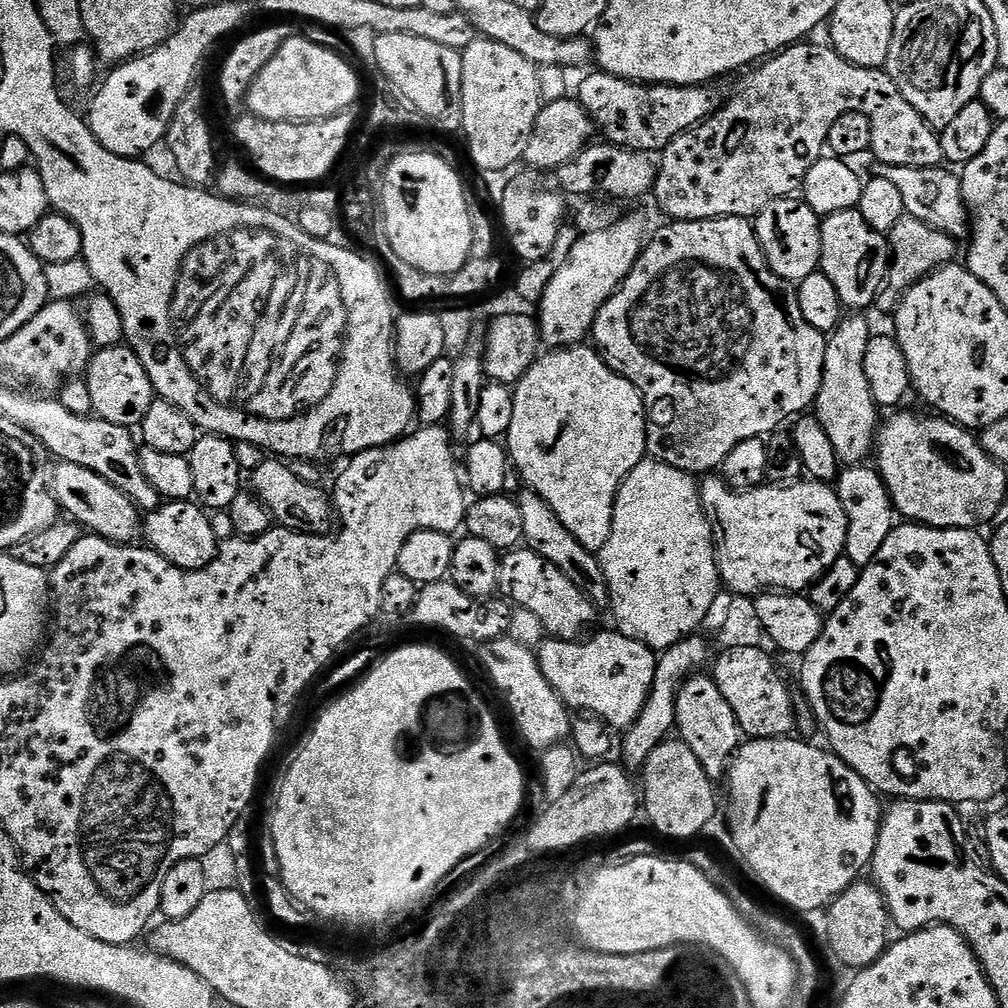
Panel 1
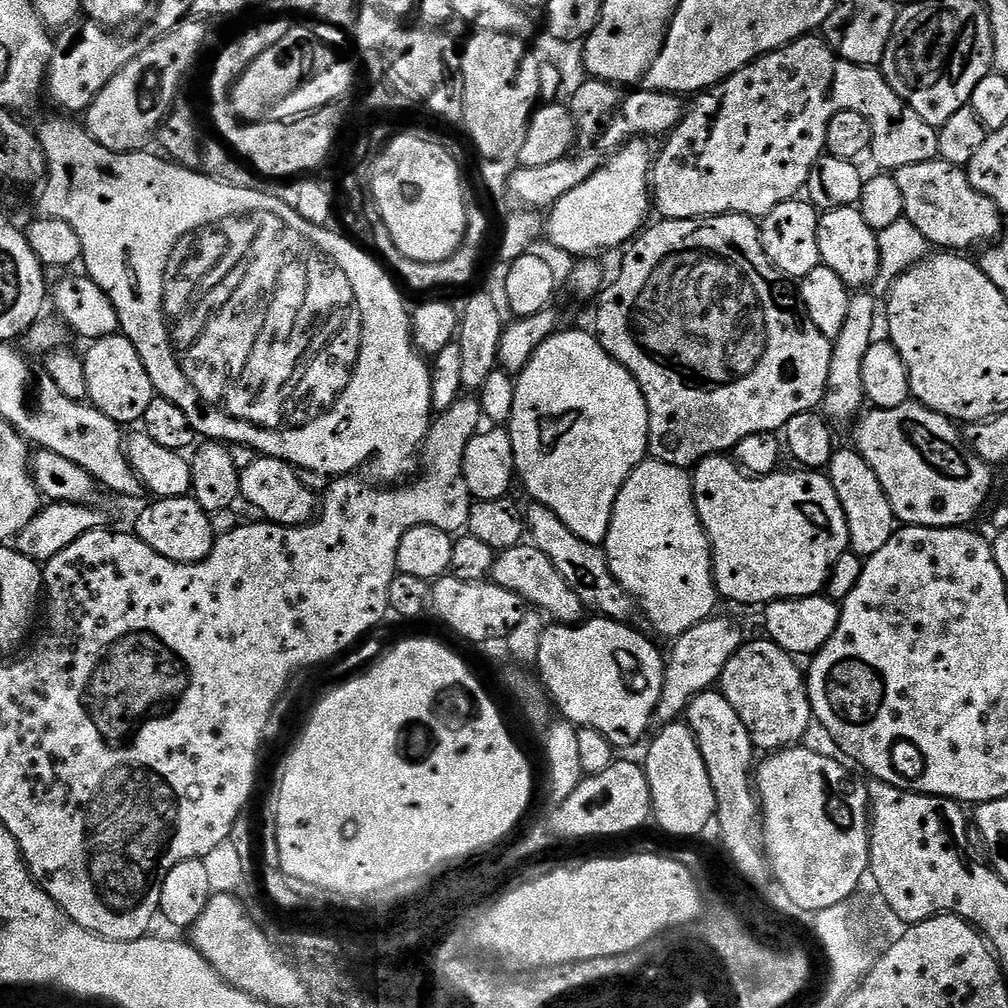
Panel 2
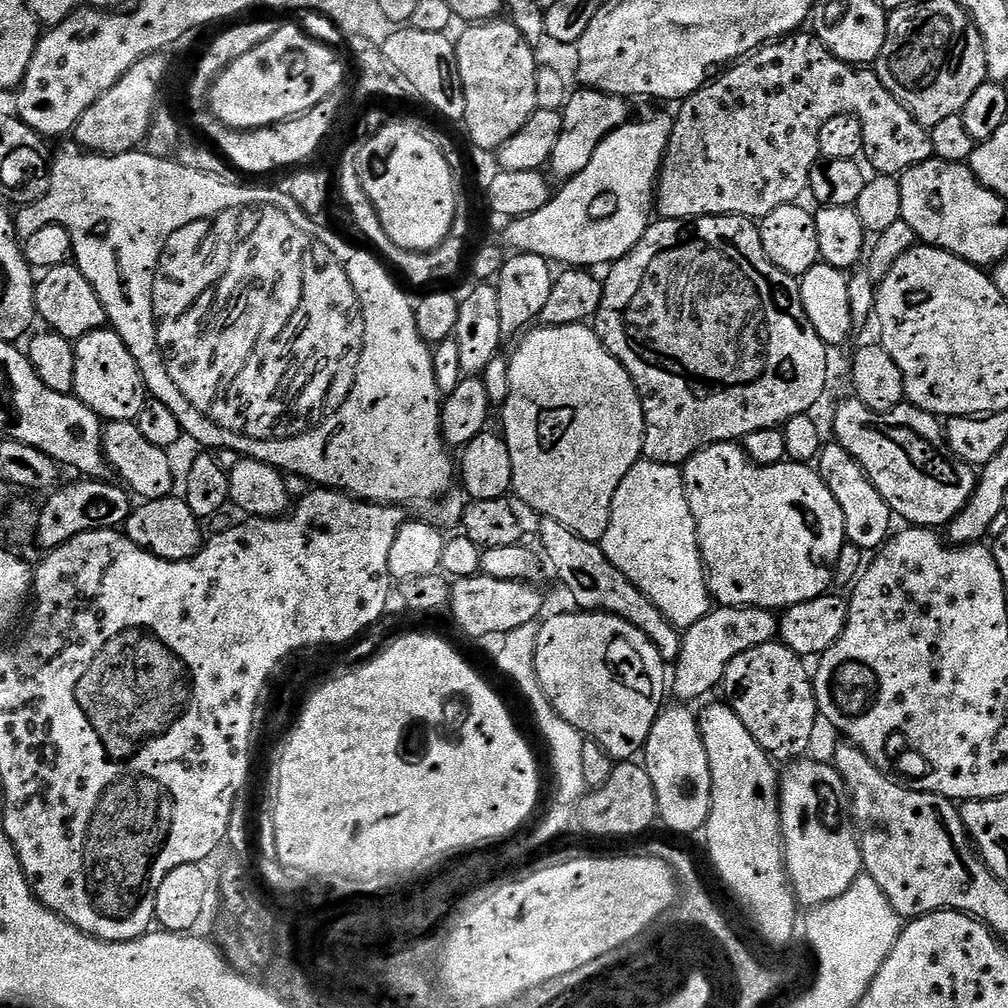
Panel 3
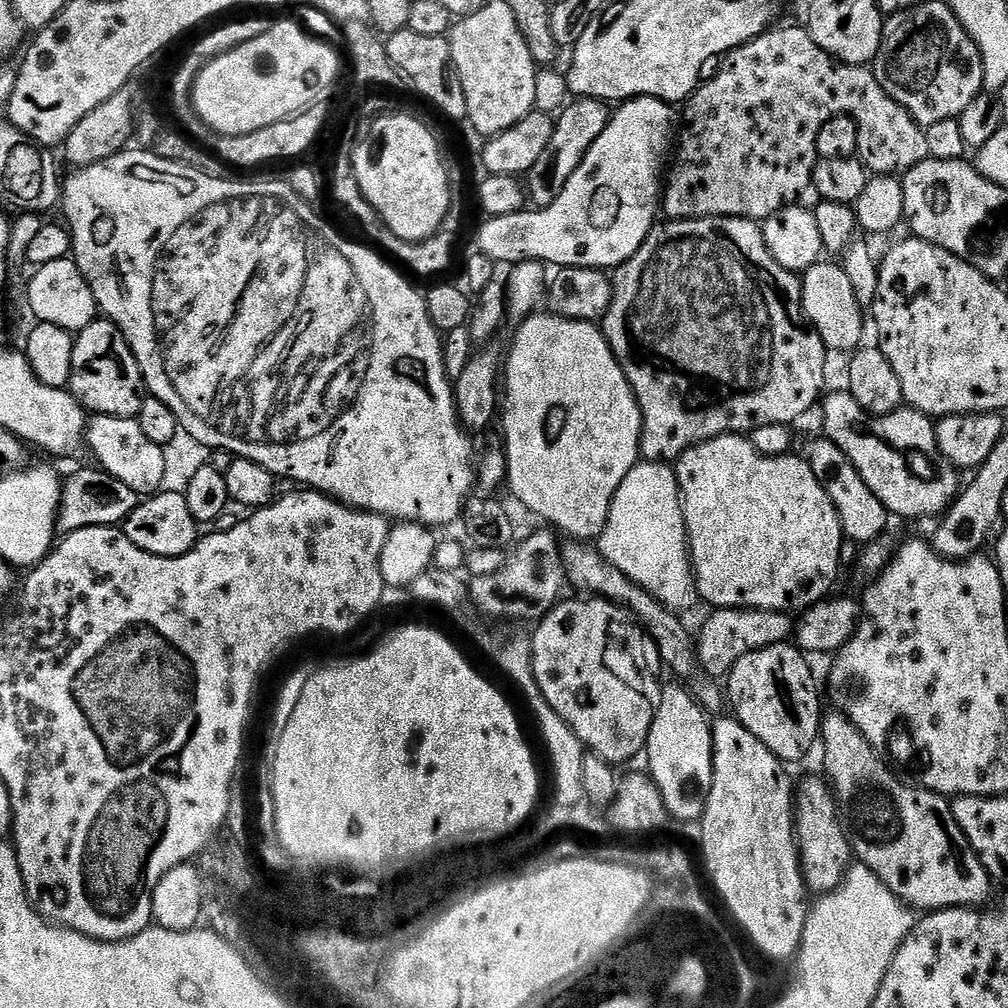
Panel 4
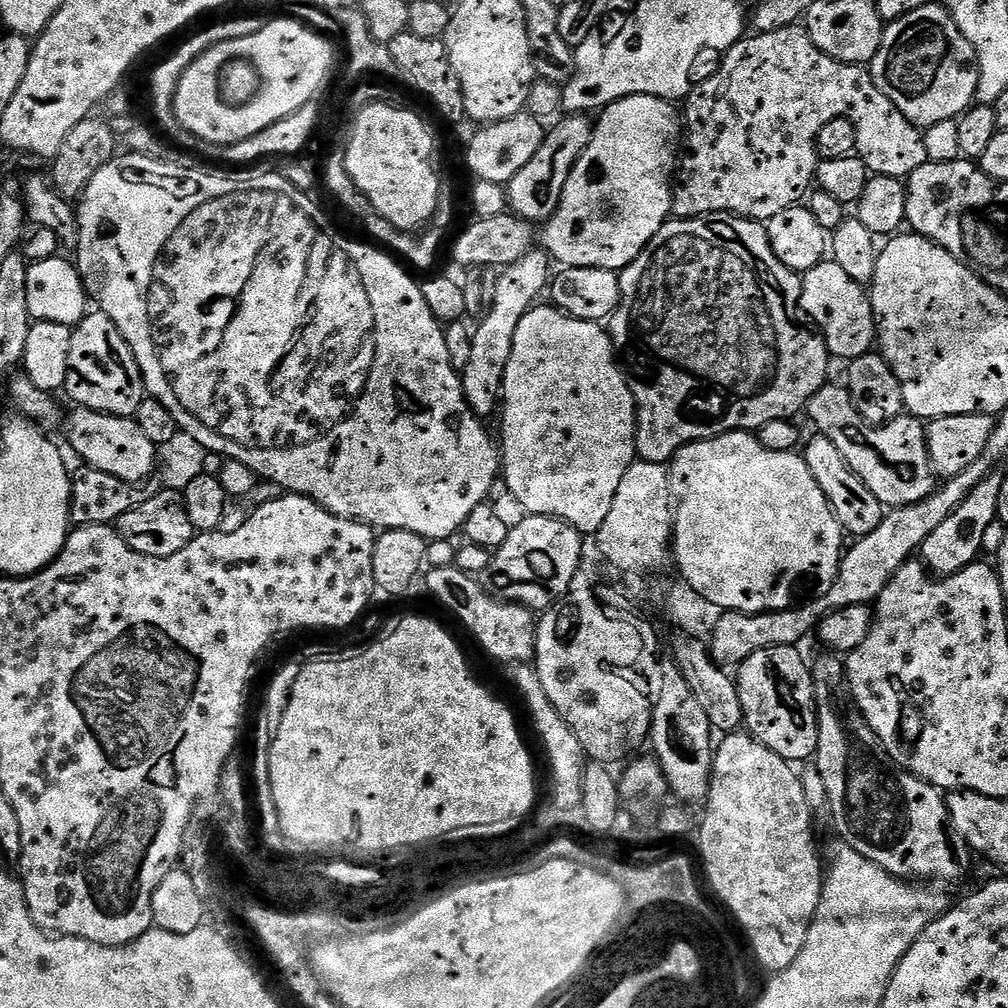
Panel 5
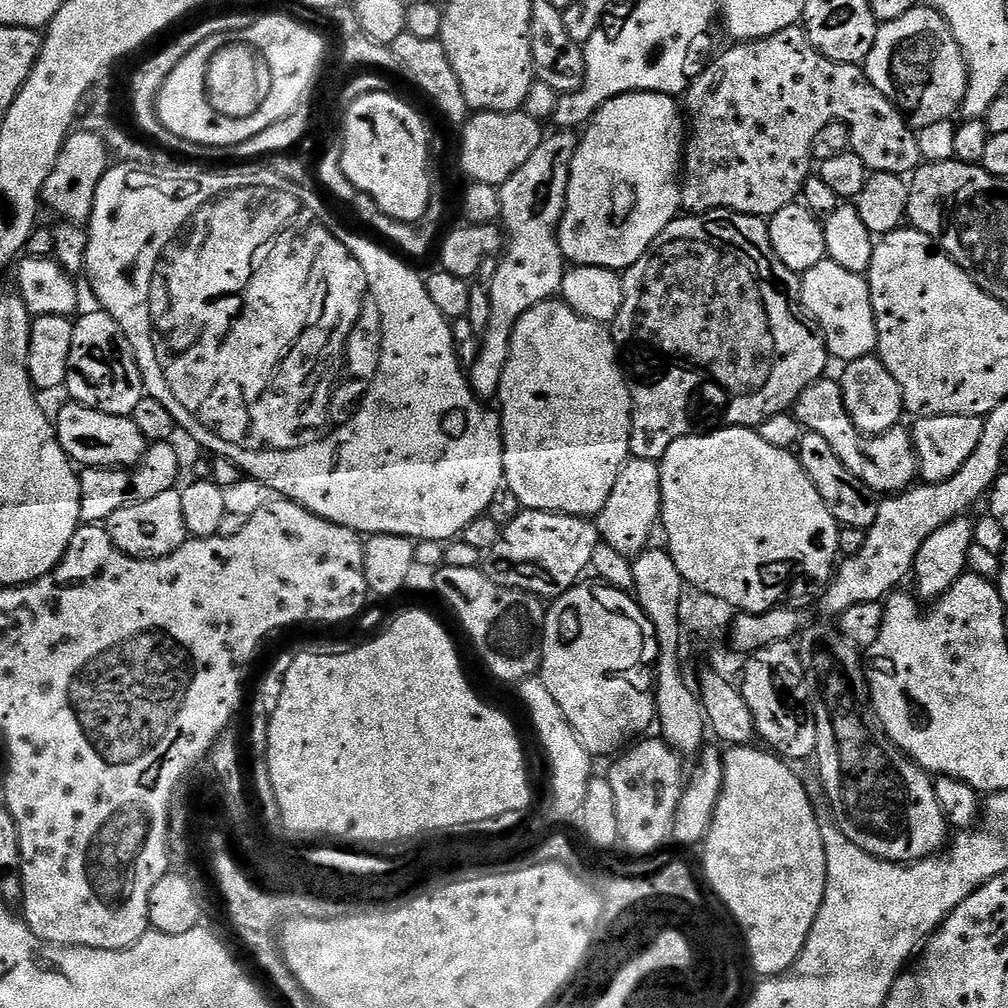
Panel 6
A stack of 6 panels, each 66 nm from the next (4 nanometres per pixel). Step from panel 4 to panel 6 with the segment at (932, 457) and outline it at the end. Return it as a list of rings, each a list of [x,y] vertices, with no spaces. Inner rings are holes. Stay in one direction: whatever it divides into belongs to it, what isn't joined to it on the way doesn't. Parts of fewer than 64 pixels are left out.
[[[835,379],[815,380],[796,400],[794,415],[801,429],[818,434],[830,442],[834,454],[842,458],[842,466],[850,474],[858,474],[866,486],[878,494],[907,492],[917,483],[920,463],[916,460],[916,451],[912,445],[912,433],[907,427],[897,426],[880,436],[868,436],[854,426],[850,414],[844,405],[842,390]]]

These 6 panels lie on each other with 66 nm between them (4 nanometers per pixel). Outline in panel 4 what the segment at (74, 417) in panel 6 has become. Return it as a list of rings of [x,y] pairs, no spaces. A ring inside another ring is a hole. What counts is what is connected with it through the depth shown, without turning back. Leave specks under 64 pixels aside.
[[[93,415],[88,422],[86,448],[96,455],[95,463],[103,471],[118,478],[118,482],[126,482],[126,486],[130,486],[130,490],[137,492],[141,498],[154,496],[161,491],[162,478],[165,477],[165,453],[161,445],[150,442],[150,438],[142,434],[139,419]]]

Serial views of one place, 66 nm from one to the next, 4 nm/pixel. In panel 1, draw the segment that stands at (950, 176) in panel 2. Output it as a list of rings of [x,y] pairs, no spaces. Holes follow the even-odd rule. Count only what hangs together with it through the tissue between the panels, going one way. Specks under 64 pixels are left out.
[[[875,161],[870,170],[872,176],[886,178],[898,186],[904,199],[904,210],[907,215],[918,218],[918,222],[926,222],[926,226],[937,228],[942,234],[953,238],[967,237],[970,232],[968,207],[962,198],[960,177],[947,167],[911,168],[910,166],[890,166],[889,163]]]

